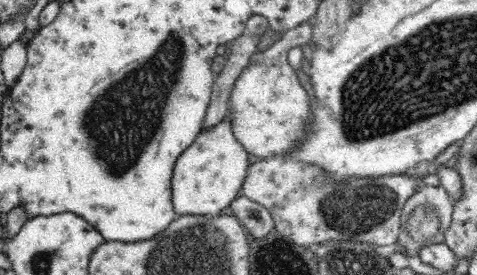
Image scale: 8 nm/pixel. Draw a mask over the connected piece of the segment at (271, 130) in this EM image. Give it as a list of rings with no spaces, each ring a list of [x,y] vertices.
[[[315,17],[292,30],[278,36],[266,51],[256,50],[252,54],[249,66],[240,74],[229,94],[229,117],[231,117],[233,134],[249,154],[255,156],[280,156],[295,149],[299,138],[304,138],[309,116],[309,96],[299,84],[295,70],[287,60],[290,48],[311,44]]]

